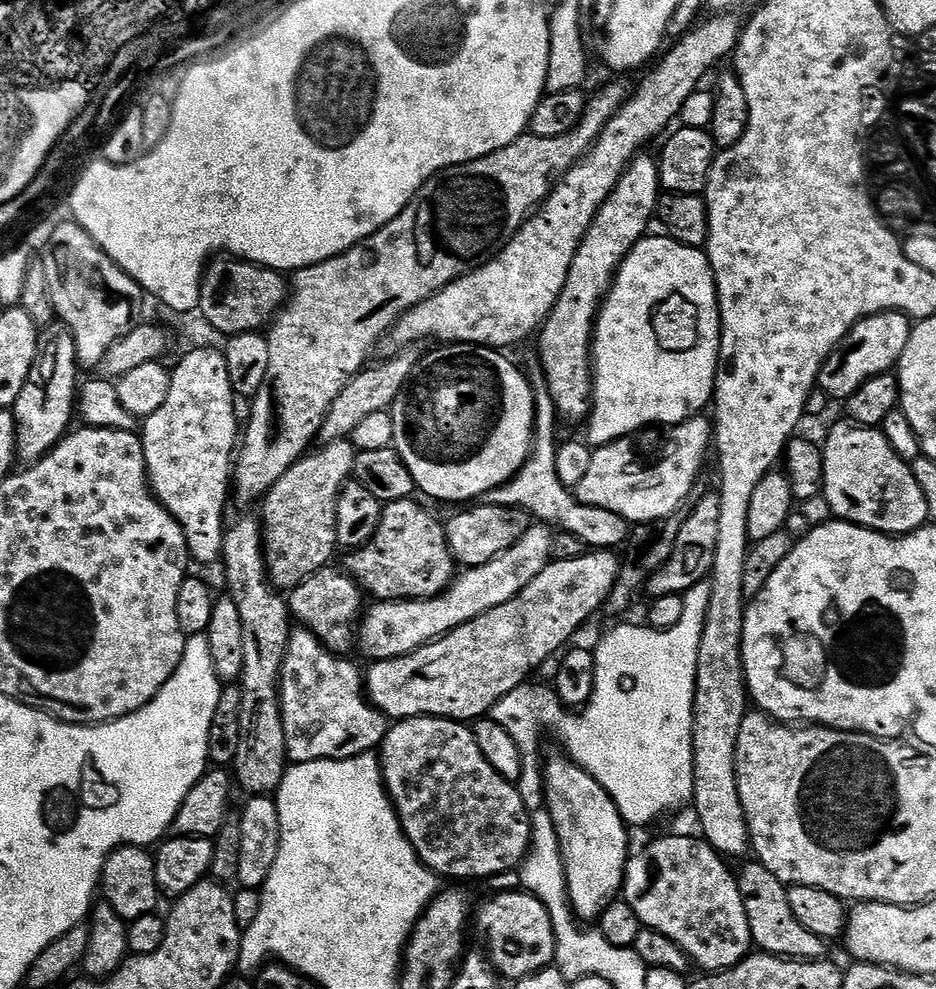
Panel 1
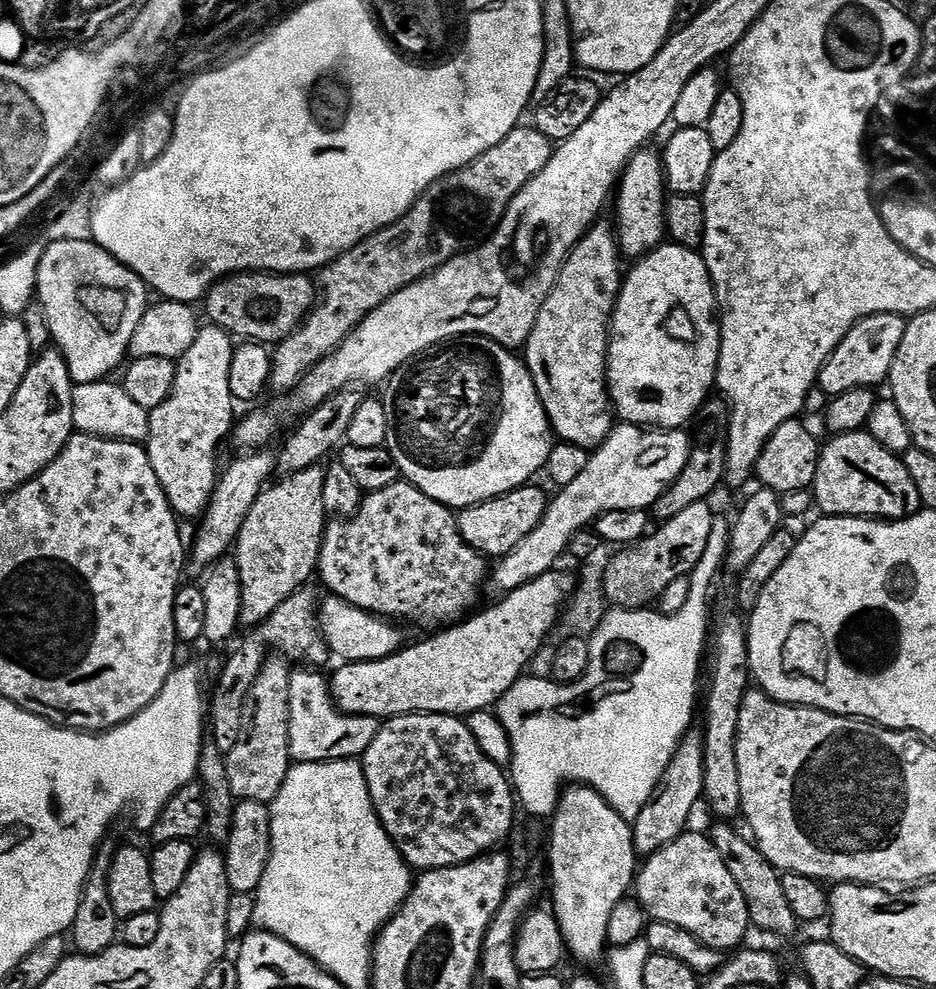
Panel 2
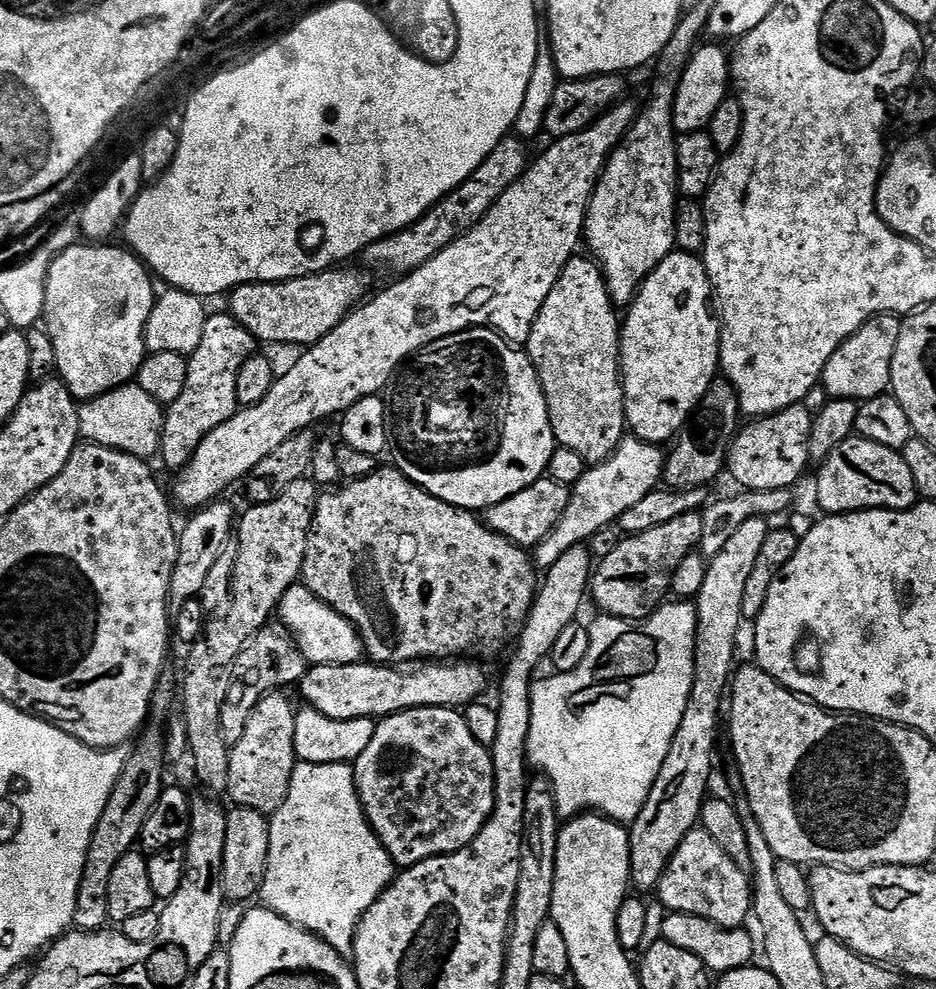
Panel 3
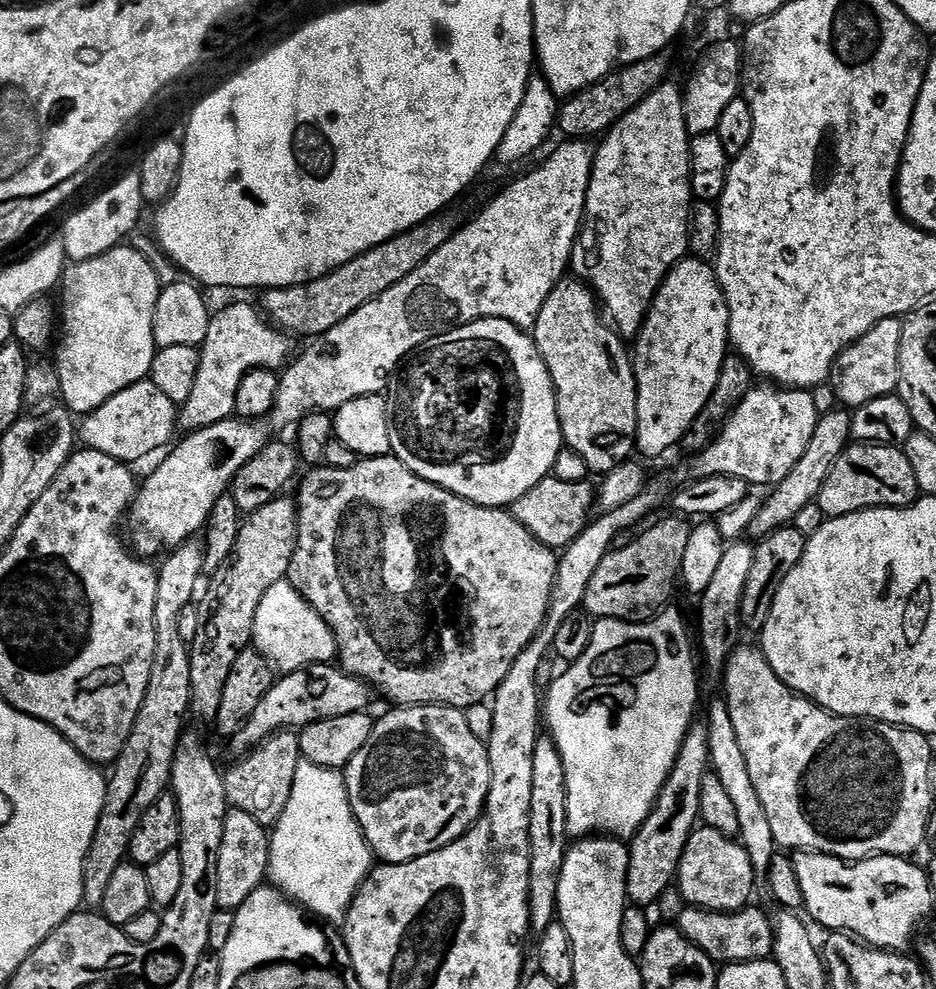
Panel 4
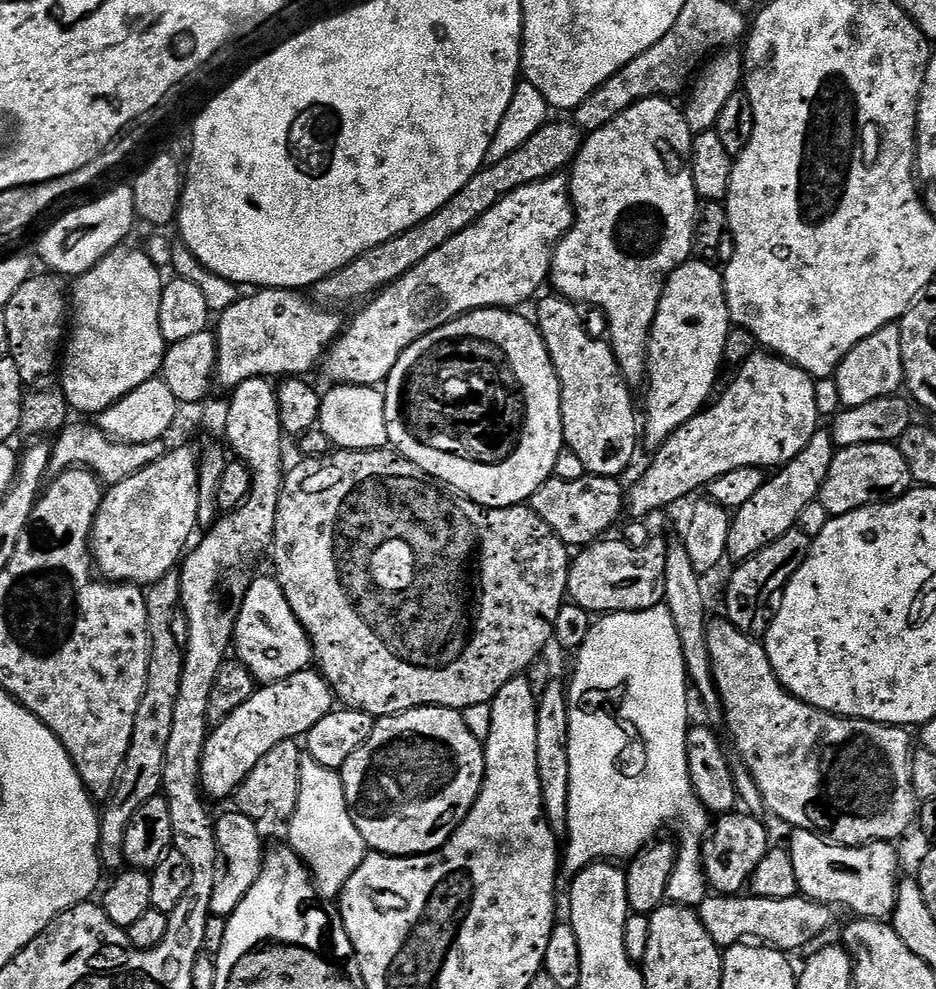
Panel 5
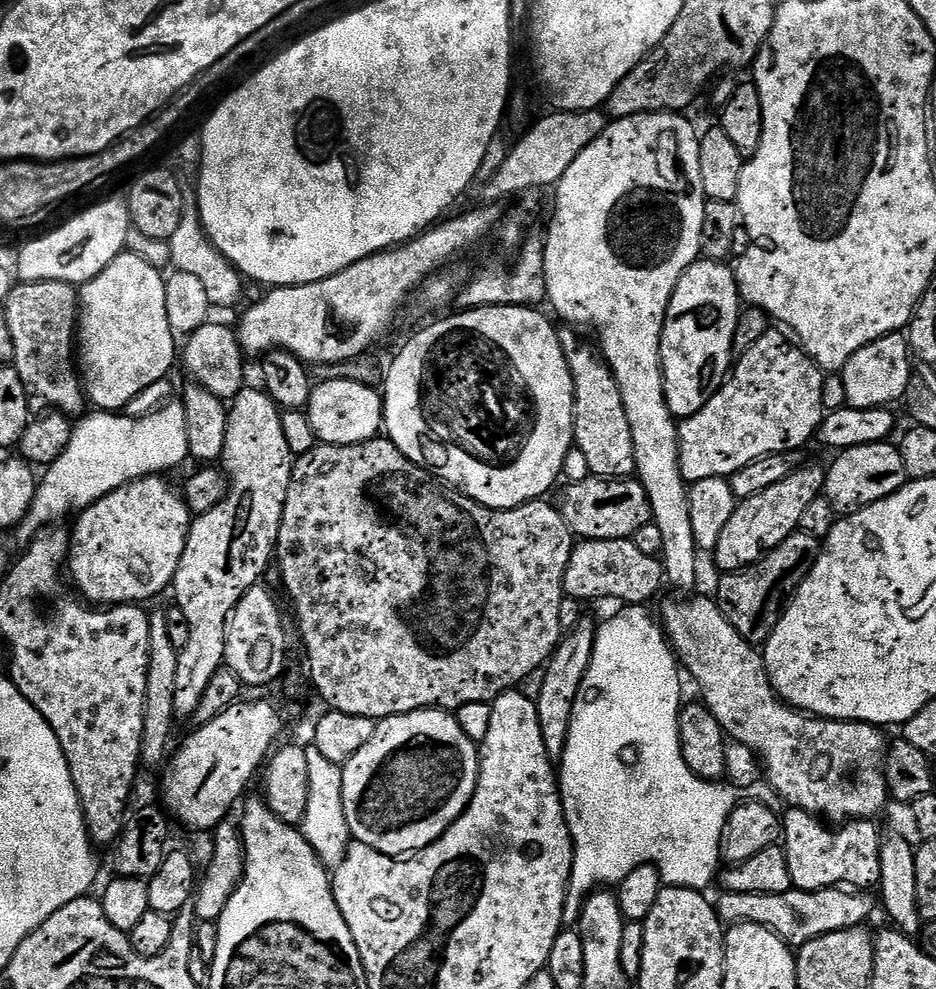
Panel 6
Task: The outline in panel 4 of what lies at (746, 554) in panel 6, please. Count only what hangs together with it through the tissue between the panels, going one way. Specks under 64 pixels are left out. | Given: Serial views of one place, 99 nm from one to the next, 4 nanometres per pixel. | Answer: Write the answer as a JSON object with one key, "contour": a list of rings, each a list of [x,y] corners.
{"contour":[[[837,410],[821,416],[814,426],[814,438],[810,438],[810,446],[806,446],[806,454],[790,470],[790,474],[780,484],[771,489],[768,498],[763,501],[757,517],[747,530],[749,537],[763,538],[769,536],[774,530],[787,528],[795,521],[796,516],[802,511],[802,506],[813,503],[819,497],[822,486],[840,455],[850,447],[852,440],[852,412],[848,410]]]}

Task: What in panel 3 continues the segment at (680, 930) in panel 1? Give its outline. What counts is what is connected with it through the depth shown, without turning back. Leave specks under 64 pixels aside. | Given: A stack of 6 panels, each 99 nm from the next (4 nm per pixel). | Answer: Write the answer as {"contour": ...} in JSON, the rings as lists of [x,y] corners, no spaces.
{"contour":[[[697,826],[678,846],[674,858],[666,866],[658,889],[660,900],[668,912],[694,914],[723,928],[745,927],[752,916],[752,881],[749,873],[732,861],[730,854]]]}

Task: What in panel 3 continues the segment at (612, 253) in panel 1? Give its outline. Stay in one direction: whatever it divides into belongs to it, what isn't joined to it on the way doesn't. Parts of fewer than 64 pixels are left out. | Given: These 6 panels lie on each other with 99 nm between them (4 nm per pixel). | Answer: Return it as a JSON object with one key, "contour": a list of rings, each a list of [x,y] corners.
{"contour":[[[588,254],[571,256],[554,282],[554,290],[546,294],[526,345],[544,391],[557,445],[582,454],[588,466],[609,460],[625,440],[628,428],[620,371],[622,320],[616,312],[599,263]]]}

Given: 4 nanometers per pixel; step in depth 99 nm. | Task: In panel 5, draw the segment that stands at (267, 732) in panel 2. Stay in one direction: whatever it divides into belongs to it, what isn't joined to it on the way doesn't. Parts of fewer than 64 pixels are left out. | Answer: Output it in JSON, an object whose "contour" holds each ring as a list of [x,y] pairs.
{"contour":[[[284,740],[246,778],[236,789],[234,797],[235,807],[242,813],[255,820],[261,826],[276,824],[291,820],[294,810],[298,806],[298,790],[302,786],[302,758],[305,753],[301,745],[295,740]]]}

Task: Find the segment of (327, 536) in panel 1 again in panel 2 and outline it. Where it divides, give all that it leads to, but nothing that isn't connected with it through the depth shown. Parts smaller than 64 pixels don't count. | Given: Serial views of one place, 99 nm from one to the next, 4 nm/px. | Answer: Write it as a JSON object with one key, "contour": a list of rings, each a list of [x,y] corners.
{"contour":[[[317,466],[277,479],[250,506],[234,549],[244,603],[240,622],[245,629],[251,630],[270,618],[290,594],[305,587],[311,581],[308,579],[317,575],[326,527],[322,502],[324,471]]]}

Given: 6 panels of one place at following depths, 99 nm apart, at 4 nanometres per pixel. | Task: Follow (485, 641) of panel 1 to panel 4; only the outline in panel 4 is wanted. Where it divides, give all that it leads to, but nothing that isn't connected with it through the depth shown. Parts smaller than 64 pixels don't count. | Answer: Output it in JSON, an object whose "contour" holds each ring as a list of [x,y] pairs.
{"contour":[[[312,664],[309,668],[299,668],[297,672],[281,675],[273,683],[272,689],[258,702],[258,710],[250,714],[250,722],[242,726],[230,744],[236,754],[247,754],[259,744],[263,744],[269,736],[285,730],[302,730],[307,724],[318,720],[343,720],[355,717],[368,703],[373,693],[369,685],[356,676],[349,676],[343,668],[332,664]]]}

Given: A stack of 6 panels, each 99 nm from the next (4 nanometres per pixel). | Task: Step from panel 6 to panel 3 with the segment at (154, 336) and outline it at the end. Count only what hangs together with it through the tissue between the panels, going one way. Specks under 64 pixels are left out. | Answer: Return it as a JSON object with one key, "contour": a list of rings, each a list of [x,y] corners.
{"contour":[[[77,242],[73,244],[72,247],[67,248],[62,254],[58,254],[58,258],[52,260],[50,274],[46,278],[46,302],[44,303],[42,324],[49,338],[54,342],[56,372],[58,373],[59,379],[63,380],[65,386],[70,390],[73,400],[77,402],[98,399],[98,397],[110,391],[114,391],[116,388],[120,388],[129,382],[135,381],[136,373],[140,371],[140,367],[146,355],[144,346],[146,322],[150,318],[152,307],[156,305],[156,298],[158,295],[157,289],[152,289],[153,277],[150,275],[149,269],[135,252],[129,250],[127,247],[124,247],[125,249],[104,247],[108,246],[101,246],[96,242]]]}

